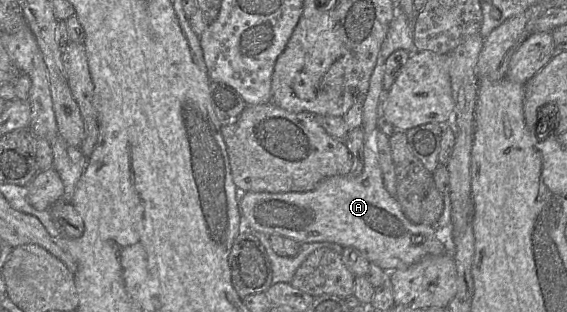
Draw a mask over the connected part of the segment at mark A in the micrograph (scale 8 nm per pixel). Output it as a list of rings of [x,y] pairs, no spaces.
[[[379,53],[362,103],[364,159],[361,172],[328,177],[314,189],[306,192],[240,193],[239,207],[243,228],[248,228],[253,233],[265,233],[268,236],[281,235],[300,244],[332,242],[343,248],[352,247],[385,272],[403,269],[426,256],[449,251],[449,243],[443,236],[440,235],[440,239],[436,236],[435,226],[409,221],[403,214],[396,197],[391,196],[384,186],[375,149],[375,131],[378,129],[378,103],[381,95],[387,92],[382,86],[385,60]]]

